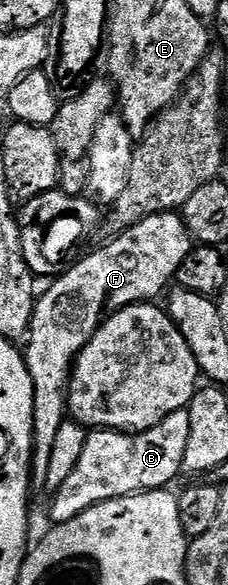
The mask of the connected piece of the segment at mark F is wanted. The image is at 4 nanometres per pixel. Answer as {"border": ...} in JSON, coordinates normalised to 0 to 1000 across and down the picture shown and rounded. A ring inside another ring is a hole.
{"border":[[[785,364],[680,366],[588,383],[588,390],[504,402],[443,427],[377,436],[355,448],[320,446],[224,484],[232,489],[162,508],[140,552],[114,573],[123,593],[96,598],[105,621],[149,656],[132,812],[145,839],[189,839],[202,832],[202,805],[219,800],[237,750],[254,732],[272,732],[289,720],[298,650],[316,644],[316,626],[360,595],[377,595],[469,538],[557,523],[684,513],[702,501],[715,504],[846,419]]]}

